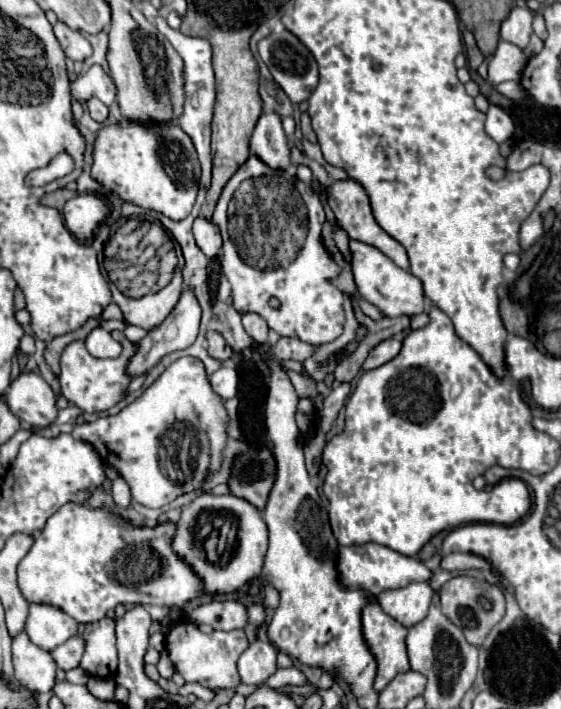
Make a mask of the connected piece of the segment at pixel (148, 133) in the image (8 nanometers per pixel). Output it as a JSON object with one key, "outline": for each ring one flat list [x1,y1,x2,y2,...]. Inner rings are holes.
{"outline":[[177,122,153,128,143,128,139,124,109,124,97,134,91,174,125,202,151,208,171,220,183,220,195,204,201,168,191,138]]}

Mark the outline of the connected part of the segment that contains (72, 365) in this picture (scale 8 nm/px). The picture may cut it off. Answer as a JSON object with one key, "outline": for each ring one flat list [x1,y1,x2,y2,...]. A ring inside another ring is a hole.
{"outline":[[113,332,113,338,123,346,119,358,107,358,107,360,95,358,87,352,85,342,81,340,69,344,61,356,61,374,59,374,61,392,71,404,79,406,85,412,101,412,115,406,123,398,123,392,131,380,129,376,125,376,125,364,129,362,129,356,135,352,135,344,131,344,123,336,123,332]]}

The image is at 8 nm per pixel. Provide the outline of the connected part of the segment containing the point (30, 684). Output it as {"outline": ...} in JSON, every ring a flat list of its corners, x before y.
{"outline":[[25,632,13,638,13,658,15,658,15,678,21,686,33,692,49,692,55,684,57,664,51,652,37,648]]}

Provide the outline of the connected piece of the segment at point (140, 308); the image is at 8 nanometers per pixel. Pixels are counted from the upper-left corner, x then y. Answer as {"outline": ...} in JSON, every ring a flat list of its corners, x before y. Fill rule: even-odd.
{"outline":[[175,240,174,250,176,250,178,258,177,271,173,274,171,282,165,288,161,288,159,292,147,294,141,298,129,298,115,284,111,284,113,300,119,304,119,308,123,312,123,320,127,324,139,326,139,328,149,332,149,330,157,328,157,324,161,324,169,316,169,312,173,310,173,304,177,304,183,290,182,269,185,261,181,248]]}

